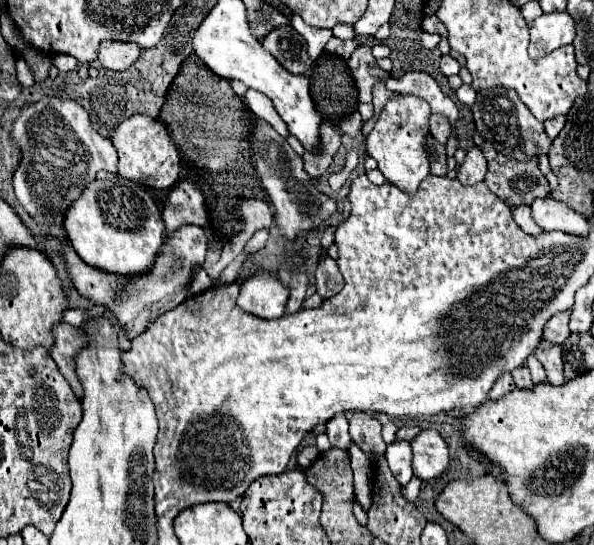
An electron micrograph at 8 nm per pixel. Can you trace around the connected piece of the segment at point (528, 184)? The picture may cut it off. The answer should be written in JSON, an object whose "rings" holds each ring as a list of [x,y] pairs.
{"rings":[[[485,145],[483,153],[487,157],[487,187],[509,207],[531,205],[537,197],[549,195],[549,183],[533,161],[509,161],[493,147]]]}

